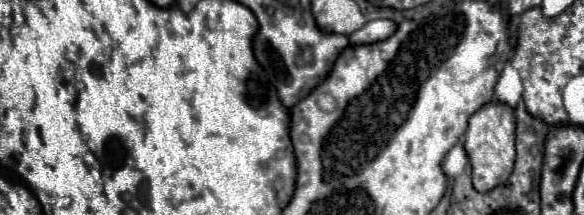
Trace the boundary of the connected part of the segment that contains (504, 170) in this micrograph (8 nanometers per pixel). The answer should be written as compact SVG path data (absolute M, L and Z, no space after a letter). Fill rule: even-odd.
M489 102L481 106L469 120L469 128L465 132L465 150L469 154L473 166L473 186L479 192L487 192L499 184L503 184L515 162L515 112L509 104Z

